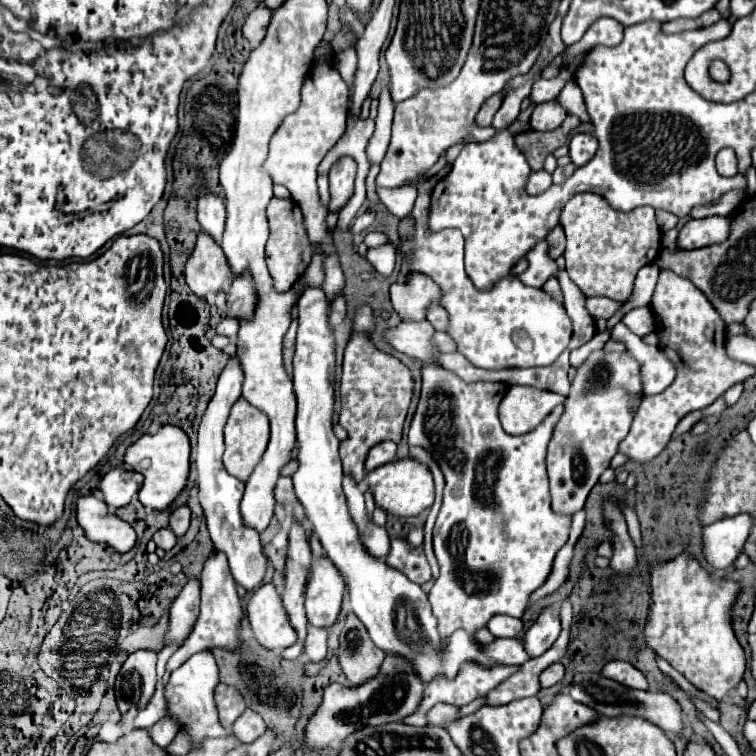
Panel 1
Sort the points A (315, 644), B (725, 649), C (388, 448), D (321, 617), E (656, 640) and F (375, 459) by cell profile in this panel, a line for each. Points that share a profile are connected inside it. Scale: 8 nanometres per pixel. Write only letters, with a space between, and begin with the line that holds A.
A
B E
C F
D

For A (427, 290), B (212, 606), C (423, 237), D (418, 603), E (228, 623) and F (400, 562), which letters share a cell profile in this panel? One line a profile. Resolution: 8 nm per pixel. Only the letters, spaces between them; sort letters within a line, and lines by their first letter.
A
B E
C
D
F

